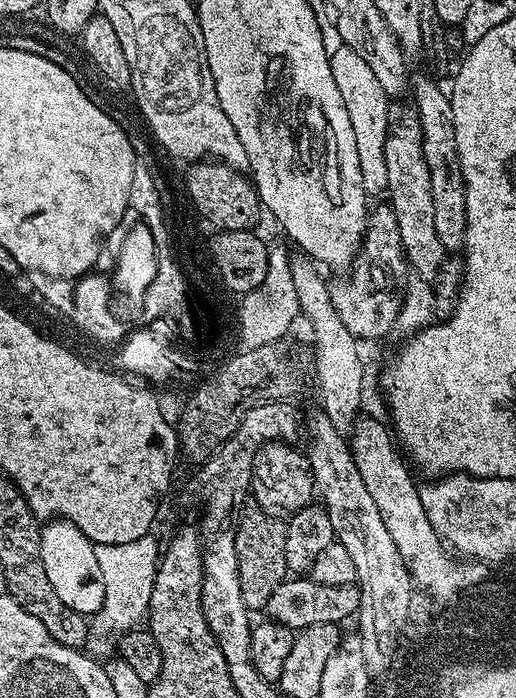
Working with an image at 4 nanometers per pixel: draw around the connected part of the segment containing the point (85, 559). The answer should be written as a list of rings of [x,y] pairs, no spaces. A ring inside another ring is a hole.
[[[53,518],[40,528],[40,561],[46,569],[46,578],[50,578],[50,586],[54,586],[58,599],[85,618],[103,613],[100,611],[103,608],[105,611],[110,600],[106,594],[106,581],[98,567],[98,557],[94,555],[95,549],[96,544],[85,540],[82,530],[69,520]]]

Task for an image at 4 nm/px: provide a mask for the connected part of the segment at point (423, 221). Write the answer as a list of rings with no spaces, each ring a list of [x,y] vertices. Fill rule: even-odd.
[[[389,107],[384,153],[387,195],[398,218],[398,234],[402,238],[404,257],[419,279],[435,281],[435,276],[444,264],[446,250],[438,239],[438,230],[434,230],[434,193],[430,190],[430,166],[426,166],[426,154],[422,150],[420,117],[411,107]]]

